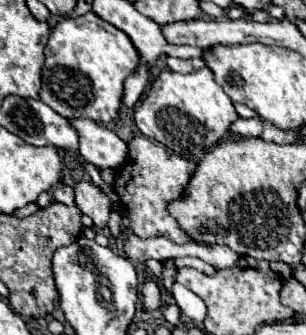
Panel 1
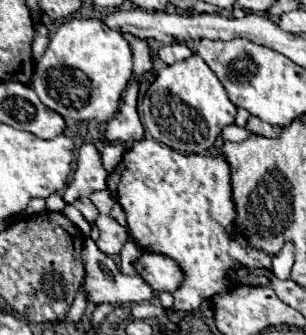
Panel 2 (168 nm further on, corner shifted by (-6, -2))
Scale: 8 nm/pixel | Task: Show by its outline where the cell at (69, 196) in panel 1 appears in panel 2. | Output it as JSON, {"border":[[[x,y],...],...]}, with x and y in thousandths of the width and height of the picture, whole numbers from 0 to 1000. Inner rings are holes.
{"border":[[[261,588],[261,594],[248,594],[235,612],[242,612],[288,660],[307,660],[307,648],[314,648],[314,618],[301,612],[301,600],[294,600],[288,588]]]}

